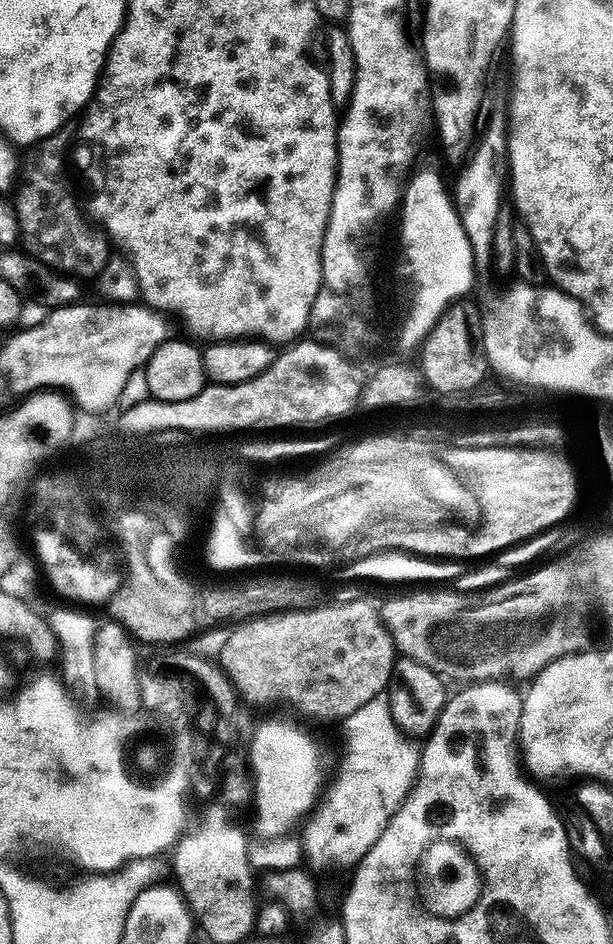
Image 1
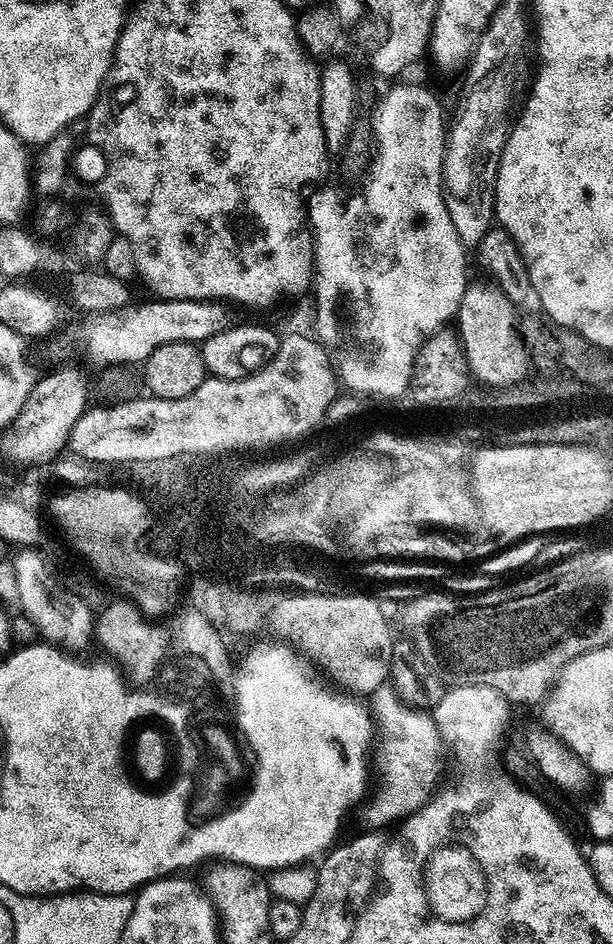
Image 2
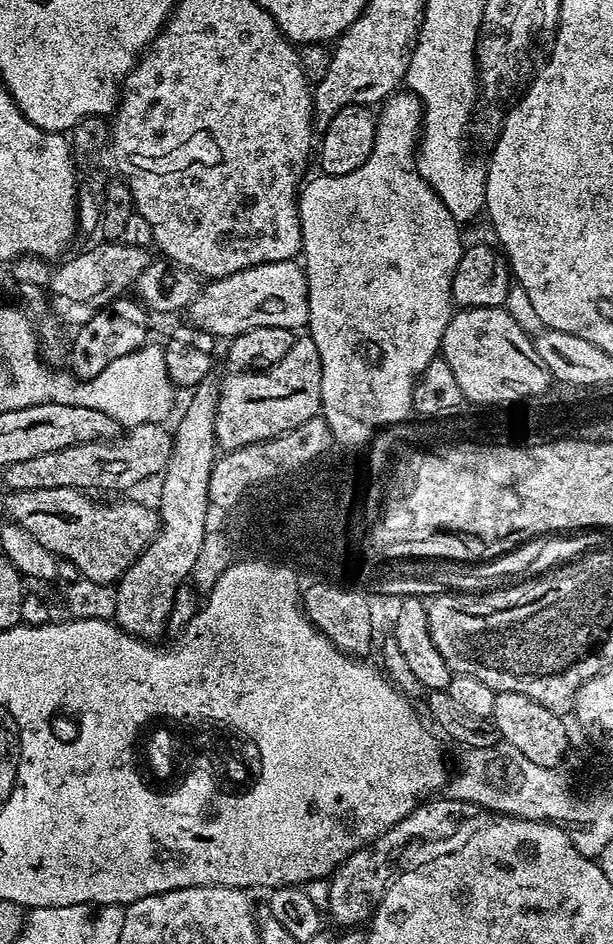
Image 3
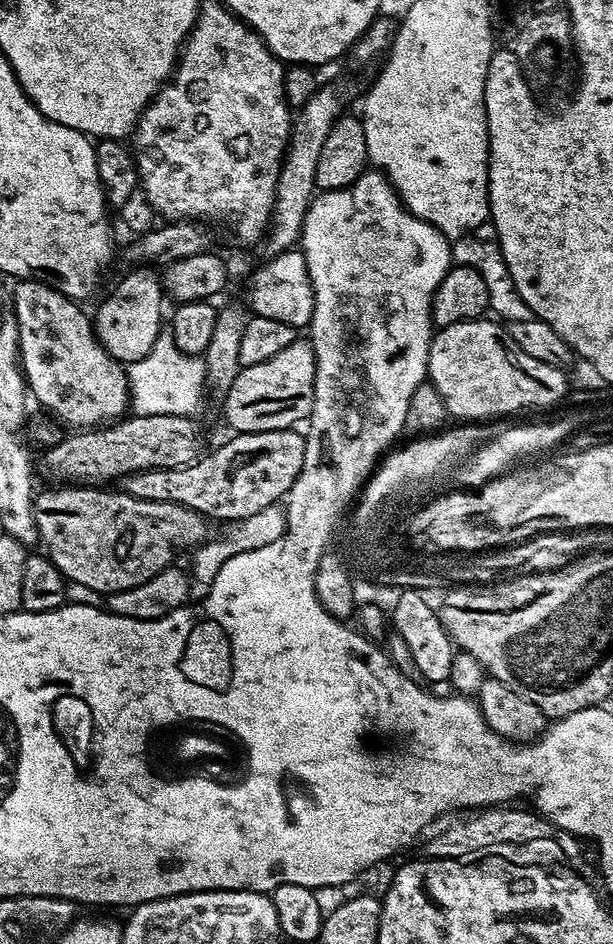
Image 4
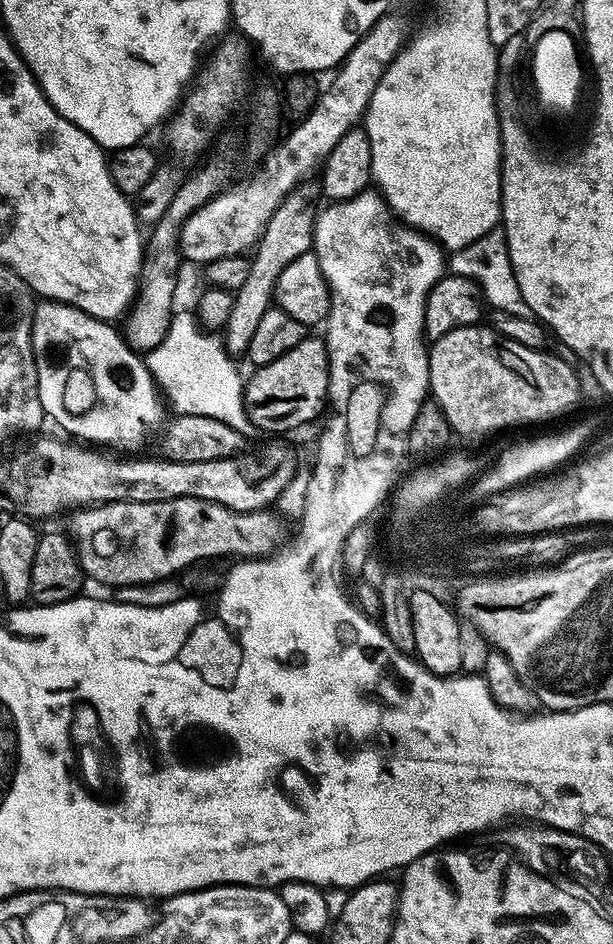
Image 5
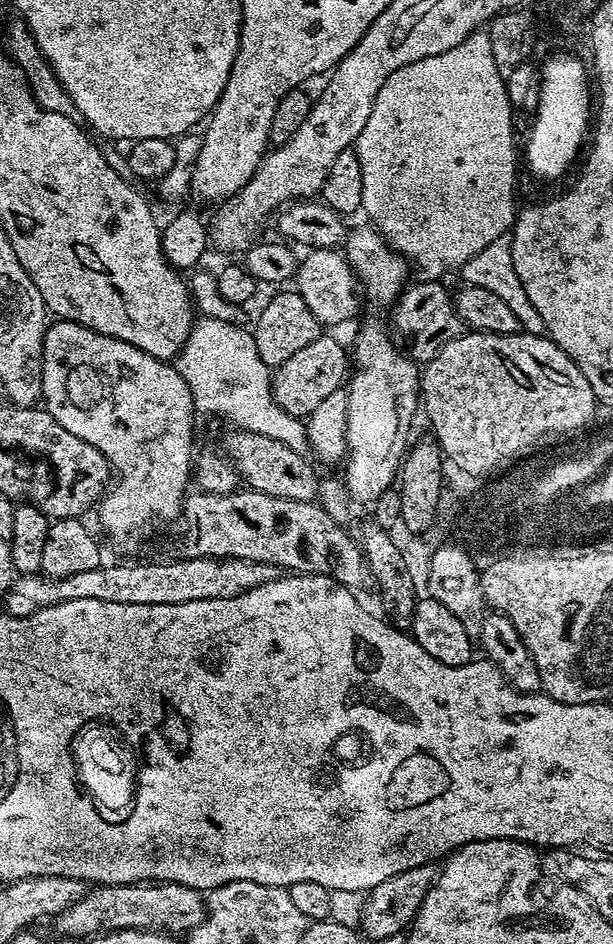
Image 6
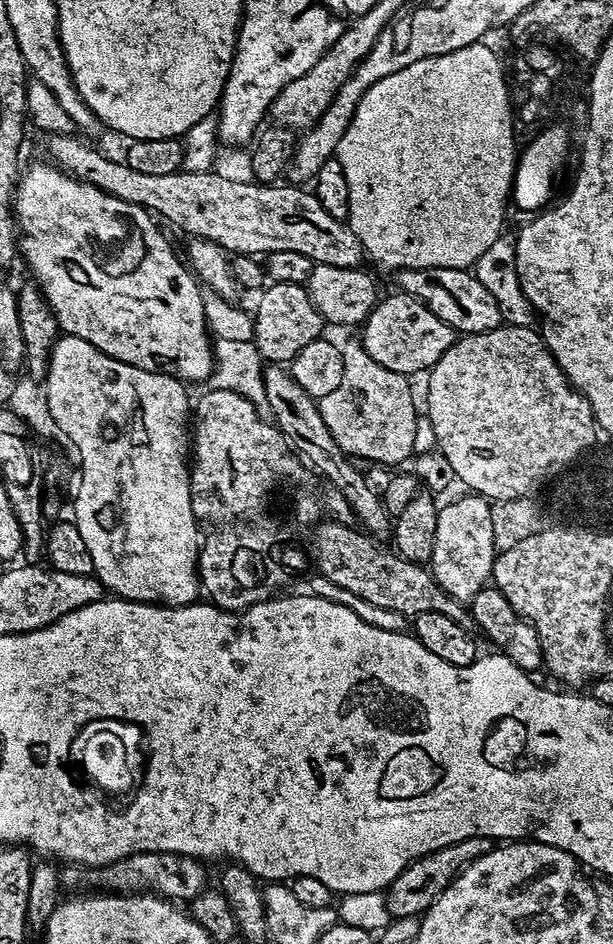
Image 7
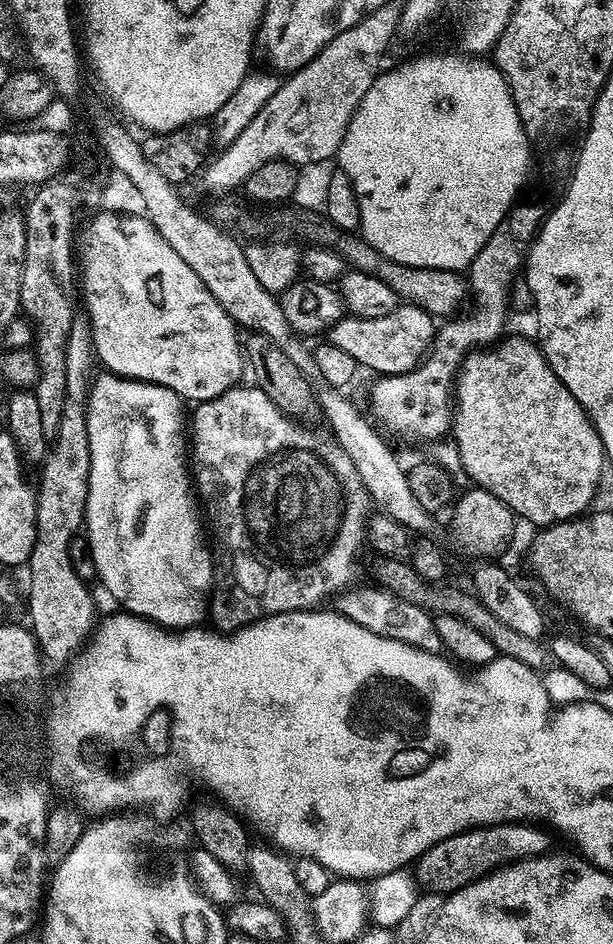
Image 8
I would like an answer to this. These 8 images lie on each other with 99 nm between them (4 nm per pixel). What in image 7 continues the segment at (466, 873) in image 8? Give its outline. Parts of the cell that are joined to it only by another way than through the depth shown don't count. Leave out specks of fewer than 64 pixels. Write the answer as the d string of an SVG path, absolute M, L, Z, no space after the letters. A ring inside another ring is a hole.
M468 836L462 842L449 844L442 850L434 850L422 858L418 858L414 863L408 864L398 878L387 889L387 906L392 918L398 916L415 916L417 918L424 915L424 912L433 904L450 886L450 882L456 875L470 863L477 860L482 854L486 854L494 846L493 841L486 836Z

